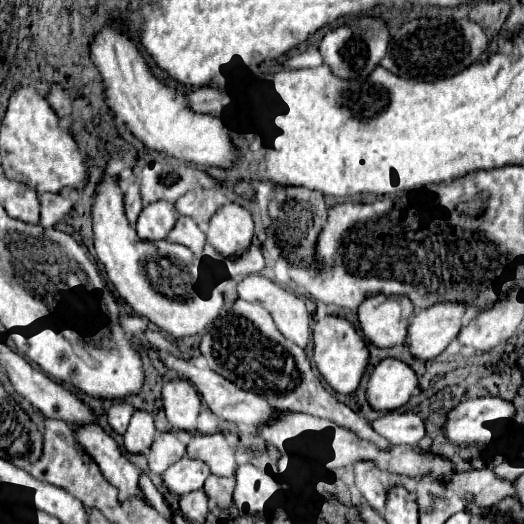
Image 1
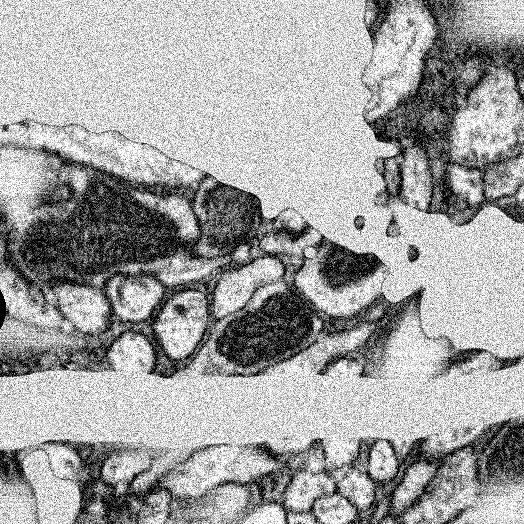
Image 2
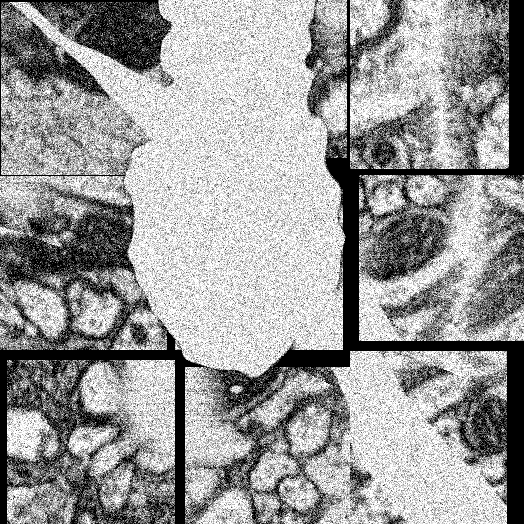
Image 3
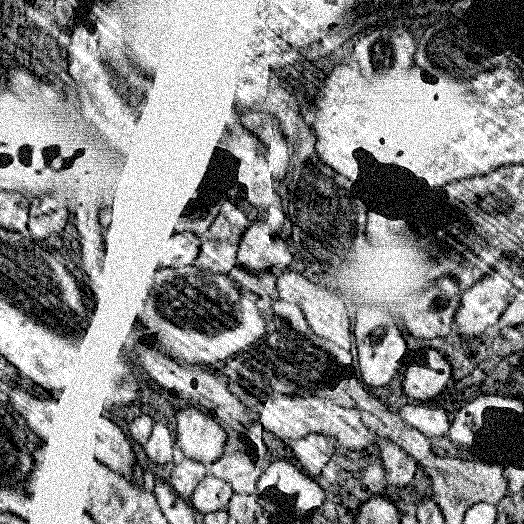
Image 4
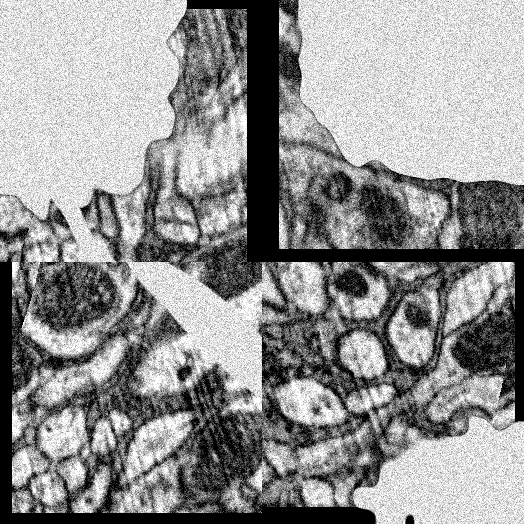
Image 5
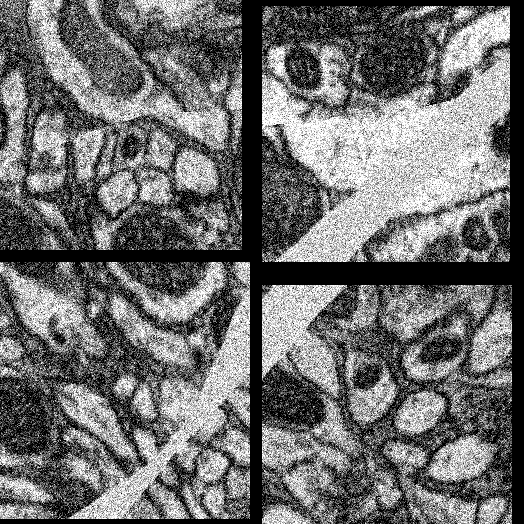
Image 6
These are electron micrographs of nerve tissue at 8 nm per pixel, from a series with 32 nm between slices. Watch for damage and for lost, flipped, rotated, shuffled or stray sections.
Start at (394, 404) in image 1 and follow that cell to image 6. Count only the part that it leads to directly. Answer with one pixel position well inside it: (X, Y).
(419, 413)

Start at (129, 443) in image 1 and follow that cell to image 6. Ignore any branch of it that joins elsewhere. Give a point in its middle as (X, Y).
(143, 405)

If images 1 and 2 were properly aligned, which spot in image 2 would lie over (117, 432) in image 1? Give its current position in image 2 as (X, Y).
(406, 461)

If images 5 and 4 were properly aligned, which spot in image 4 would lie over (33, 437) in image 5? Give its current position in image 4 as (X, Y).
(232, 443)

